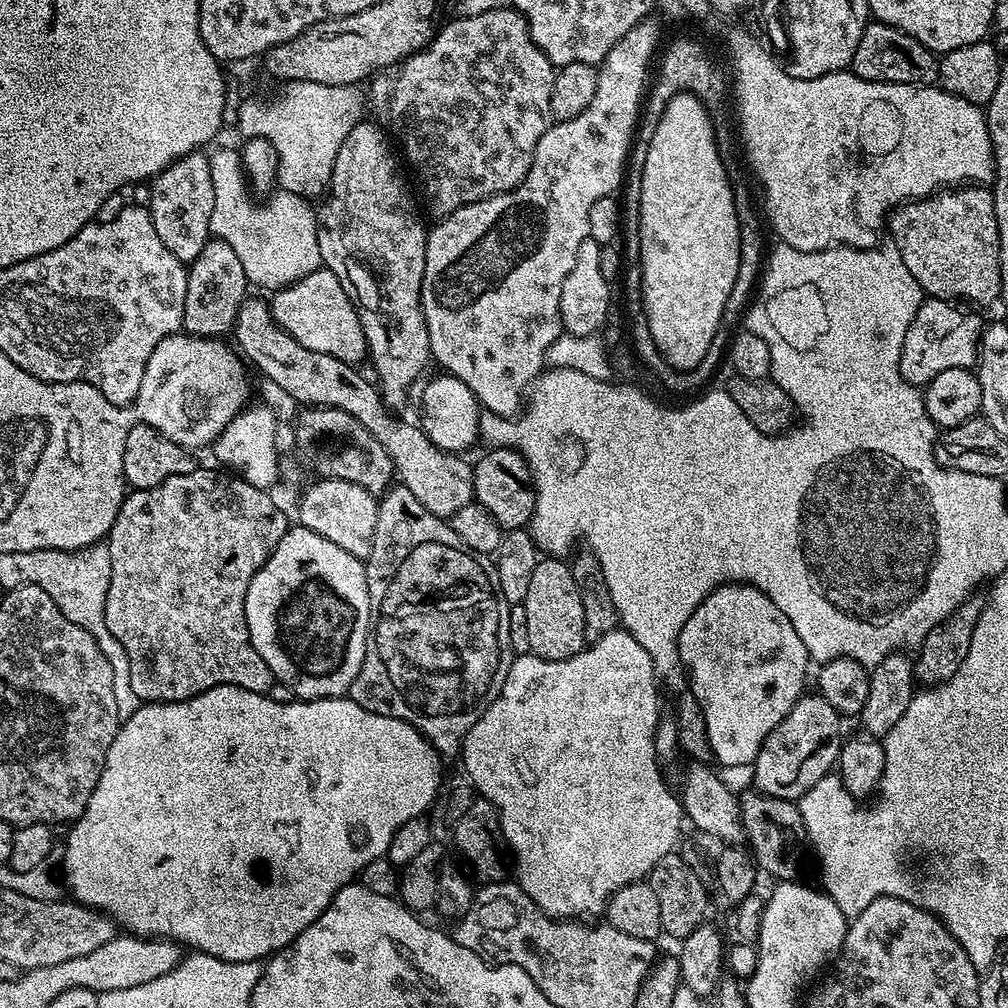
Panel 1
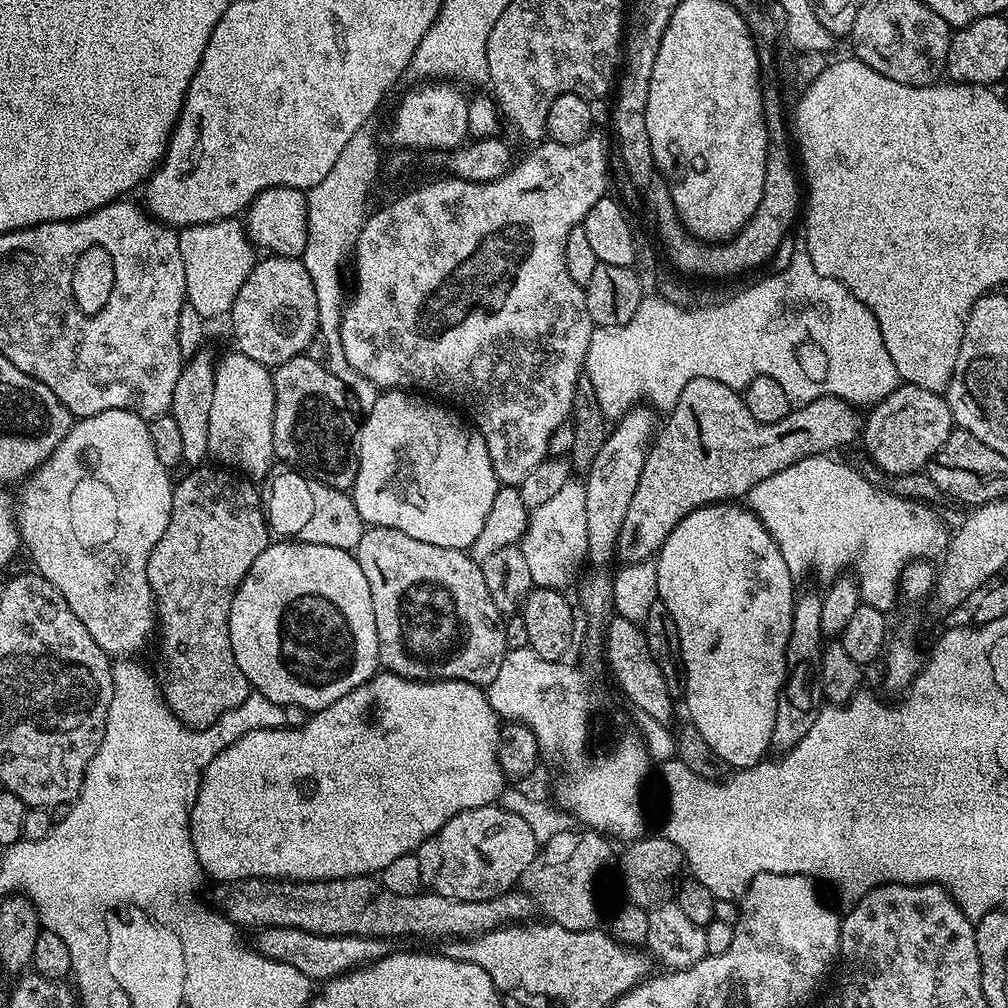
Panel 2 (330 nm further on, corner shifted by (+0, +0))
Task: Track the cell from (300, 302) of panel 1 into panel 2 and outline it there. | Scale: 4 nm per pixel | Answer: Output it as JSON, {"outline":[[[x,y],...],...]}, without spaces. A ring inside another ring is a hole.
{"outline":[[[273,254],[267,258],[269,260],[261,259],[257,262],[250,270],[246,282],[242,282],[238,298],[234,298],[232,303],[230,319],[232,336],[236,339],[235,351],[271,370],[290,358],[305,355],[310,342],[317,339],[319,324],[317,295],[302,260]]]}

